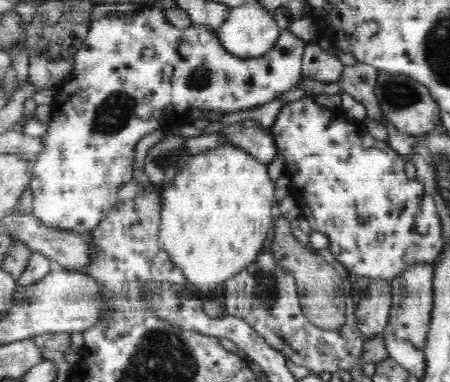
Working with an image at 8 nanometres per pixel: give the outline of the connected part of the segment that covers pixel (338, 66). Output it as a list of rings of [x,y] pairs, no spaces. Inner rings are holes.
[[[315,41],[307,43],[302,58],[302,74],[304,77],[320,82],[338,83],[344,66],[345,64],[340,62],[336,54],[333,55],[324,51]]]

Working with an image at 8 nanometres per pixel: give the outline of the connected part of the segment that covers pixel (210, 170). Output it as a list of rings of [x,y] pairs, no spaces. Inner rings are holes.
[[[230,143],[189,159],[188,166],[163,187],[158,241],[186,282],[204,294],[201,299],[210,299],[216,288],[223,288],[229,278],[269,245],[274,226],[270,212],[276,203],[275,182],[268,175],[267,165]]]

